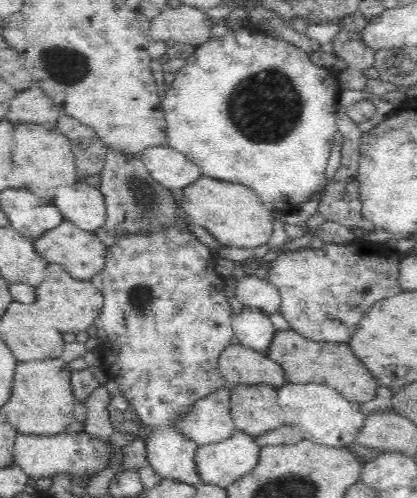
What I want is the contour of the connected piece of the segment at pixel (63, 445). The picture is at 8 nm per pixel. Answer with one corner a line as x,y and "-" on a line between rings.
86,432
60,433
57,435
34,435
18,433
15,440
14,464
18,465
30,478
52,478
55,474
69,473
74,476
73,482
81,478
92,478
95,474
108,468
114,454
110,443
92,439

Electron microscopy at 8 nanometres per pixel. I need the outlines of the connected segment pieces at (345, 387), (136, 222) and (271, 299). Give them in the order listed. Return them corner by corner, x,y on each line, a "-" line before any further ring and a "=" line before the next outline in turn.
291,328
276,331
265,355
284,369
287,383
322,383
335,388
346,400
363,403
376,398
377,380
354,356
348,343
312,342
=
107,147
104,167
99,174
99,191
105,198
107,215
104,224
94,233
100,241
104,240
107,248
116,244
116,240
120,240
121,237
134,236
140,232
148,234
164,226
175,226
178,202
174,202
169,188
153,180
140,156
128,157
122,151
=
246,276
236,283
234,296
246,308
256,308
269,316
279,312
281,296
279,290
267,279

